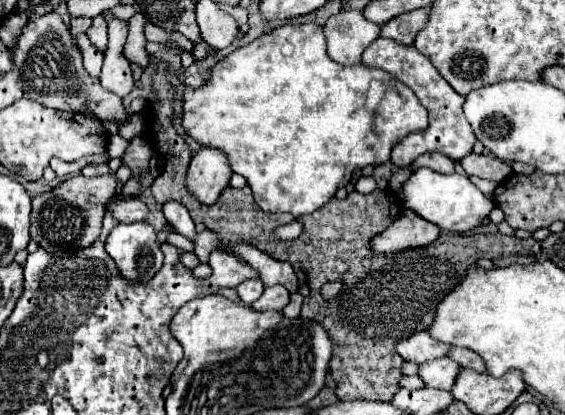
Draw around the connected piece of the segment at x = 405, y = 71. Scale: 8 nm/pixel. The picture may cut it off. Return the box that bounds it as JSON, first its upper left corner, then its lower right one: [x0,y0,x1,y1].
[363,39,477,167]

